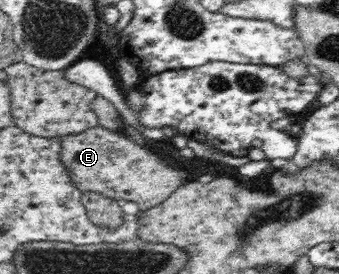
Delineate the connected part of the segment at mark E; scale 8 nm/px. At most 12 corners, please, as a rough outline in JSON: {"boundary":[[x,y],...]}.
{"boundary":[[100,125],[60,138],[78,190],[142,213],[188,181]]}

